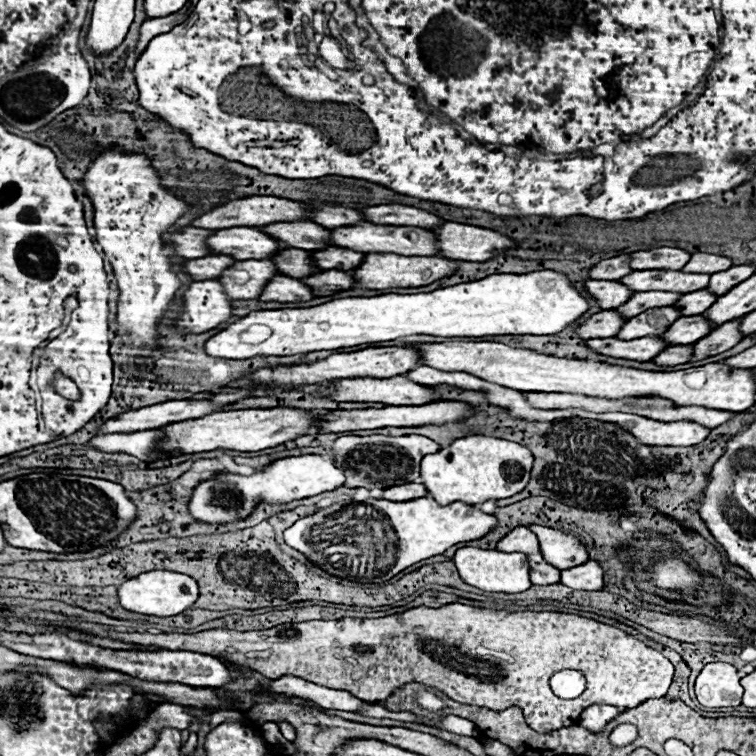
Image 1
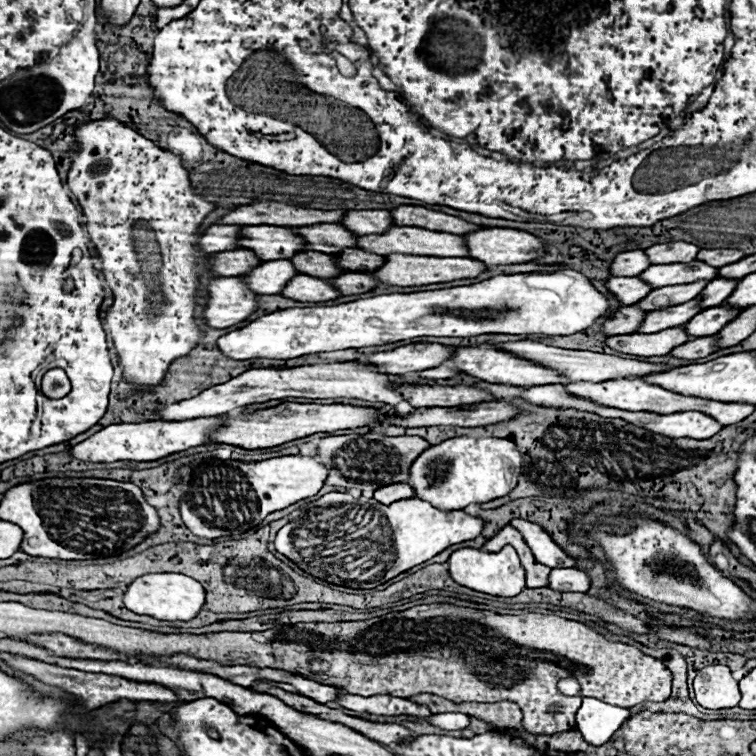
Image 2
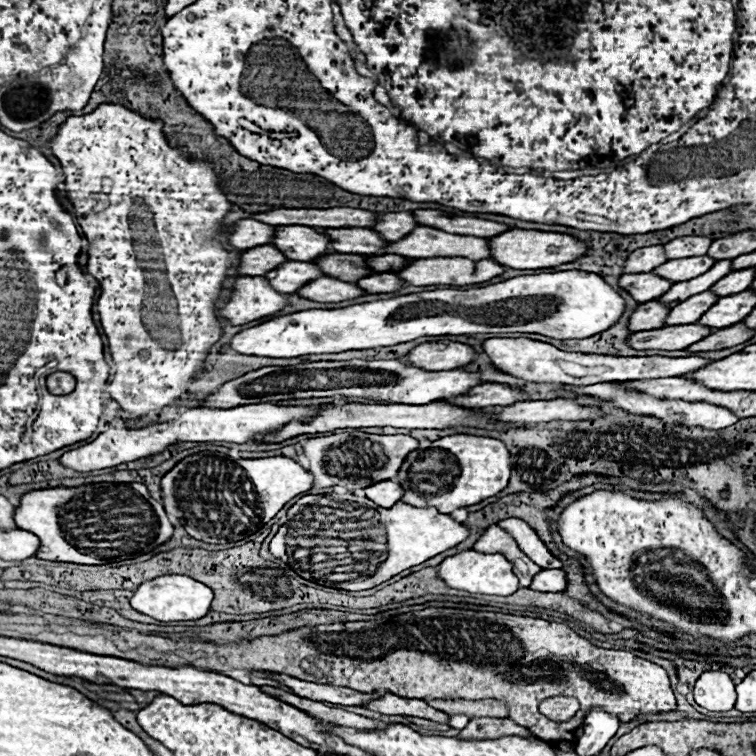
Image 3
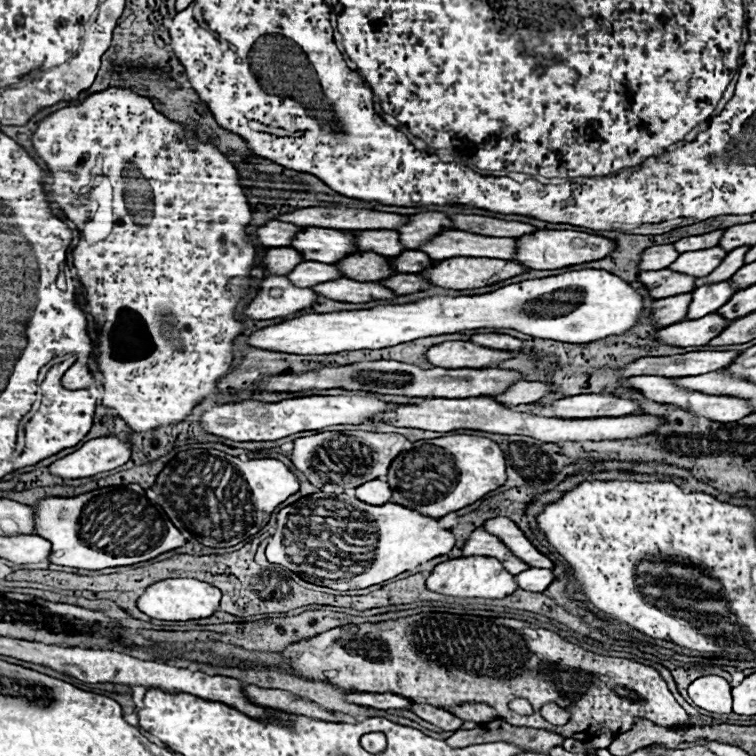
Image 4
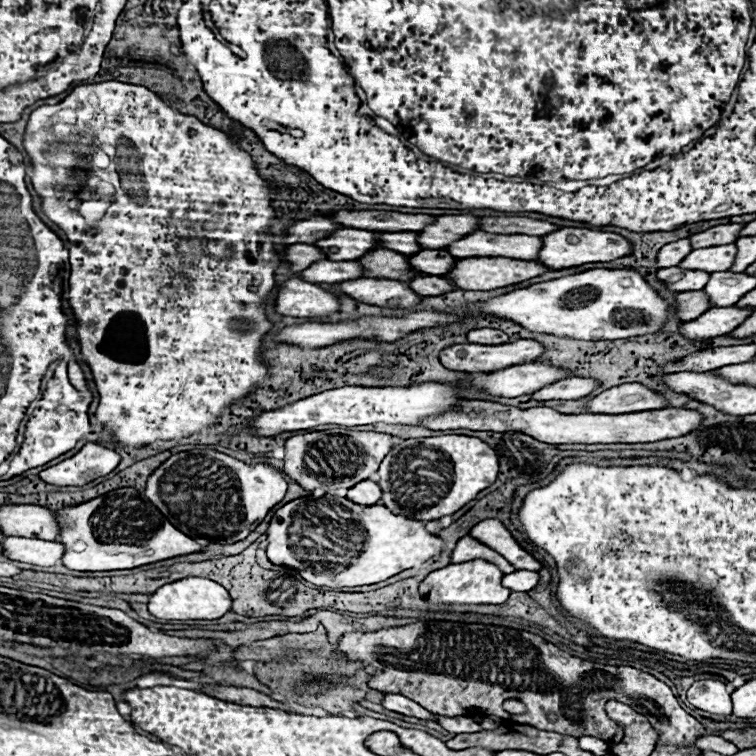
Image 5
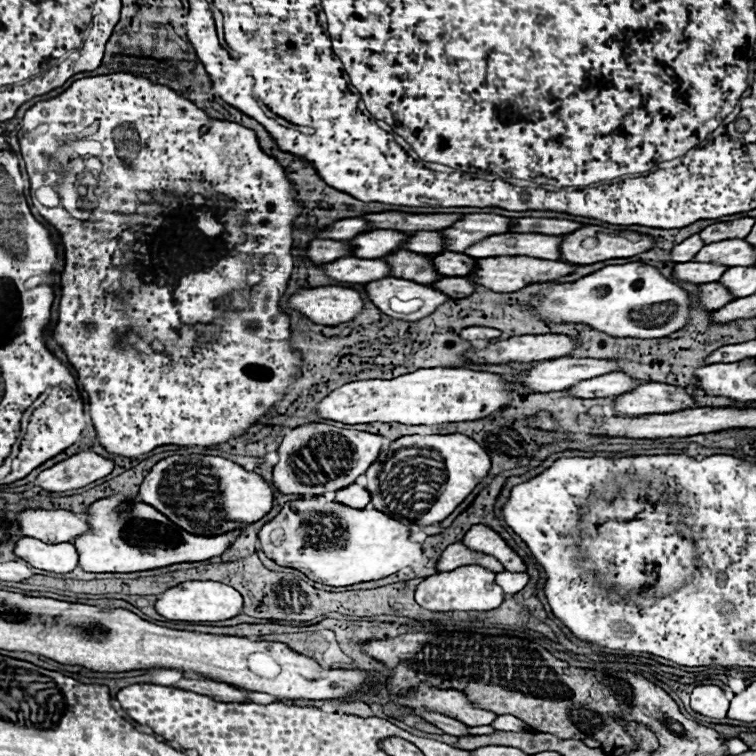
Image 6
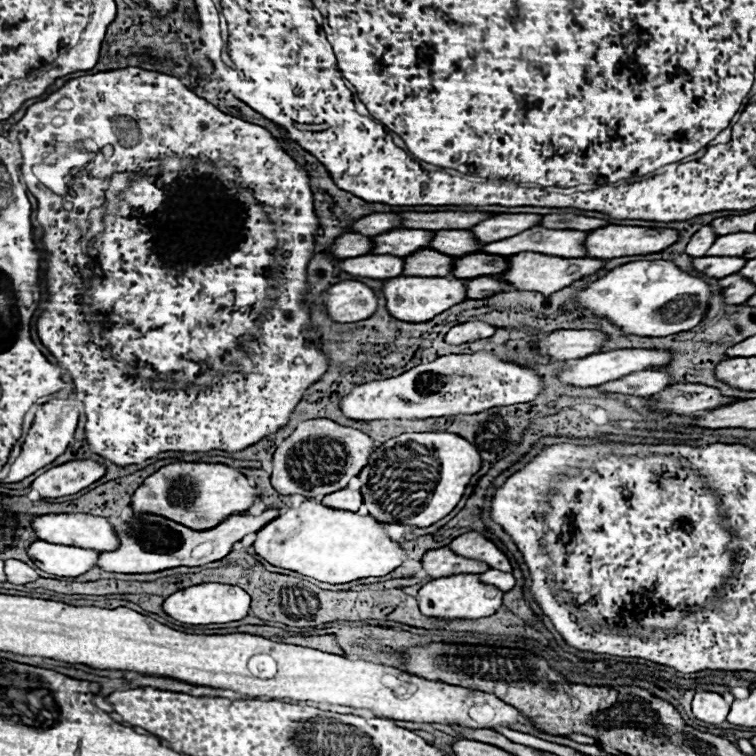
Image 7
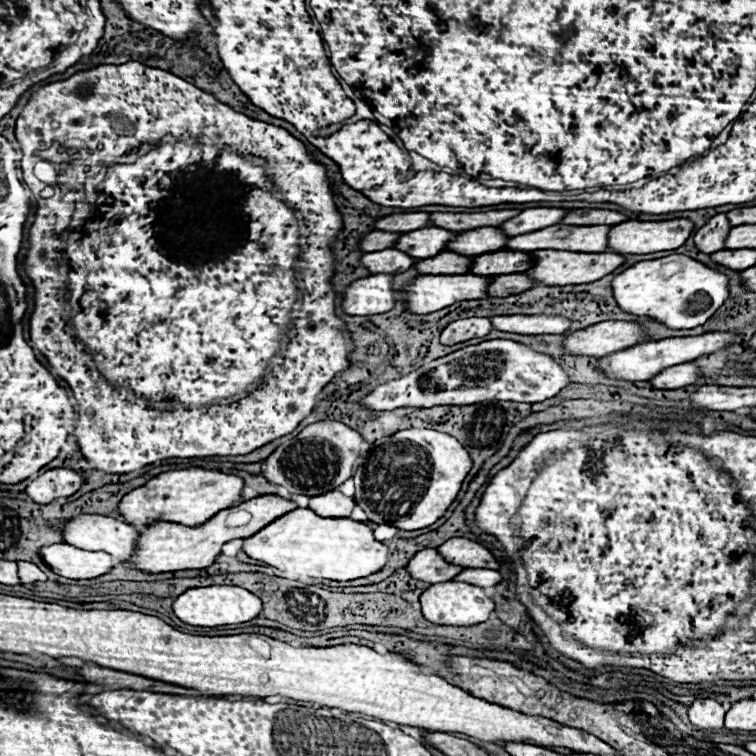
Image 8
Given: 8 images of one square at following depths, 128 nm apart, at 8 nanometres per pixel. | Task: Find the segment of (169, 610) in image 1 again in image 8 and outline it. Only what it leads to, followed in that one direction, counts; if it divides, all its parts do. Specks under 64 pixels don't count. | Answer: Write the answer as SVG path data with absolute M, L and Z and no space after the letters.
M214 584L214 586L204 586L204 588L190 588L184 594L180 594L174 604L174 614L192 626L206 626L206 628L214 628L214 626L226 626L226 624L242 624L242 622L250 622L254 618L258 618L258 614L262 612L262 600L240 588L240 586L226 586L226 584Z

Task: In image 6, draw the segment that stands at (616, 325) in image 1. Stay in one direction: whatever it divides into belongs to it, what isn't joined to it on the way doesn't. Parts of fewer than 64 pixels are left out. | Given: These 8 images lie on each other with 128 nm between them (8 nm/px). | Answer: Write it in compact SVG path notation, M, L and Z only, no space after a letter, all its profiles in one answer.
M718 282L702 284L700 290L698 290L698 298L700 298L700 304L702 304L706 310L722 308L722 306L726 306L728 302L734 300L734 296L730 294L730 290L724 288L724 286L718 284Z

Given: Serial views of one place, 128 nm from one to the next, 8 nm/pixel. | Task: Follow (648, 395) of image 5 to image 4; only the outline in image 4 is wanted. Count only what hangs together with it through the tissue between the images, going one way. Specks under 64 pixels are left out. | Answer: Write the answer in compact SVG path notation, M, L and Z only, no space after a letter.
M580 394L548 404L558 418L598 418L598 416L626 416L640 406L636 400L616 394Z

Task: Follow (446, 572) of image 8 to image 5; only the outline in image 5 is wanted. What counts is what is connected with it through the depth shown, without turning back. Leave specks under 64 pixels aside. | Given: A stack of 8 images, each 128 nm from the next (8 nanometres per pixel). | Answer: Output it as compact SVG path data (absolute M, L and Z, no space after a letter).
M464 536L462 540L458 540L458 544L456 544L456 548L454 548L454 552L452 552L452 558L450 558L450 564L454 562L454 564L458 564L458 562L470 562L470 560L486 560L486 562L492 562L492 564L496 564L504 574L510 574L510 572L514 572L514 568L498 554L498 552L494 552L494 550L490 550L488 546L484 546L484 544L480 544L478 540L474 540L474 538L470 538L470 536Z

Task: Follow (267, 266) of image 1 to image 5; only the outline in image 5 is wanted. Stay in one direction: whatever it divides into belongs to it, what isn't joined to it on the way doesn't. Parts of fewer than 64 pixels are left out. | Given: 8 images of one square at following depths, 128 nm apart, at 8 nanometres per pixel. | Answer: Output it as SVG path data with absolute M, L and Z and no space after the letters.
M318 260L316 264L312 264L310 268L306 268L304 272L300 272L304 280L314 282L314 284L340 284L346 280L354 280L354 278L362 278L364 276L364 268L354 262L354 260L344 260L344 262L330 262L330 260Z

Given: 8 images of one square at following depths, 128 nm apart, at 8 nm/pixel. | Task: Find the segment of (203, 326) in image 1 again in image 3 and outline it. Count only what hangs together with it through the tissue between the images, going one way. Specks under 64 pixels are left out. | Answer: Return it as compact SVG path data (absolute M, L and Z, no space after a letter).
M238 276L230 302L220 308L220 316L230 324L242 326L264 316L272 316L288 304L288 294L276 292L264 276Z

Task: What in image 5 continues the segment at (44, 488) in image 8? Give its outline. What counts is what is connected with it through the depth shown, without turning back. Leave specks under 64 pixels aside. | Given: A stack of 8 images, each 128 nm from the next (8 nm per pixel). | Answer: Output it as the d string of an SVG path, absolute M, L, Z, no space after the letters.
M88 442L72 458L40 472L40 478L52 486L84 486L94 478L110 474L120 462L120 454L100 444Z

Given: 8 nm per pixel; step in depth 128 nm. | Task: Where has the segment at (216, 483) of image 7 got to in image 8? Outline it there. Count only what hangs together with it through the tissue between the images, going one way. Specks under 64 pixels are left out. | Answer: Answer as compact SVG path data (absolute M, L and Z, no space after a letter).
M204 468L172 470L154 476L144 486L128 492L120 500L118 512L134 526L146 526L152 522L176 522L184 526L198 526L210 520L220 510L230 508L240 498L242 486L244 486L242 478L224 474L220 470L204 470Z

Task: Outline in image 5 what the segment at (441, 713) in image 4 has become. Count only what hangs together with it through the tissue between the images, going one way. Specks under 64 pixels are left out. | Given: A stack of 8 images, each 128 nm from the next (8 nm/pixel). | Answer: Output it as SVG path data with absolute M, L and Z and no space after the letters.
M438 716L438 724L452 734L474 733L482 730L480 724L476 724L470 716L456 716L456 718Z

